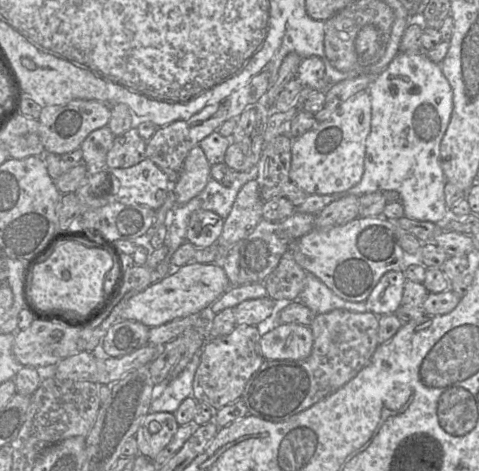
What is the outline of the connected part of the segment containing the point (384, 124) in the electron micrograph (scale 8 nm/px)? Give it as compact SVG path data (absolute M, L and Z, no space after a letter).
M423 51L399 53L389 65L376 75L368 87L371 98L371 132L366 140L365 170L361 181L345 192L330 195L307 195L296 211L316 215L331 202L348 195L397 191L401 195L405 217L444 223L450 216L446 206L444 189L447 183L441 167L440 145L453 111L453 91L444 76L440 64L432 62Z

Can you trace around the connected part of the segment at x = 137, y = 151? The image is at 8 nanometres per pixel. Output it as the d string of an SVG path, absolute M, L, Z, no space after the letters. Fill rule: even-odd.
M133 126L124 134L115 136L106 165L110 168L129 168L140 163L146 158L146 144L147 141Z

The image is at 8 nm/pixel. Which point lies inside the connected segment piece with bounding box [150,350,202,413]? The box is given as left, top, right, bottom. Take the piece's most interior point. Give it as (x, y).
(168, 398)

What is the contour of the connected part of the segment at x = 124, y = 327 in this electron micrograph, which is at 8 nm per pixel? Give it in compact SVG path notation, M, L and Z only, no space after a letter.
M119 320L110 327L102 343L110 357L122 357L148 344L150 328L131 320Z

